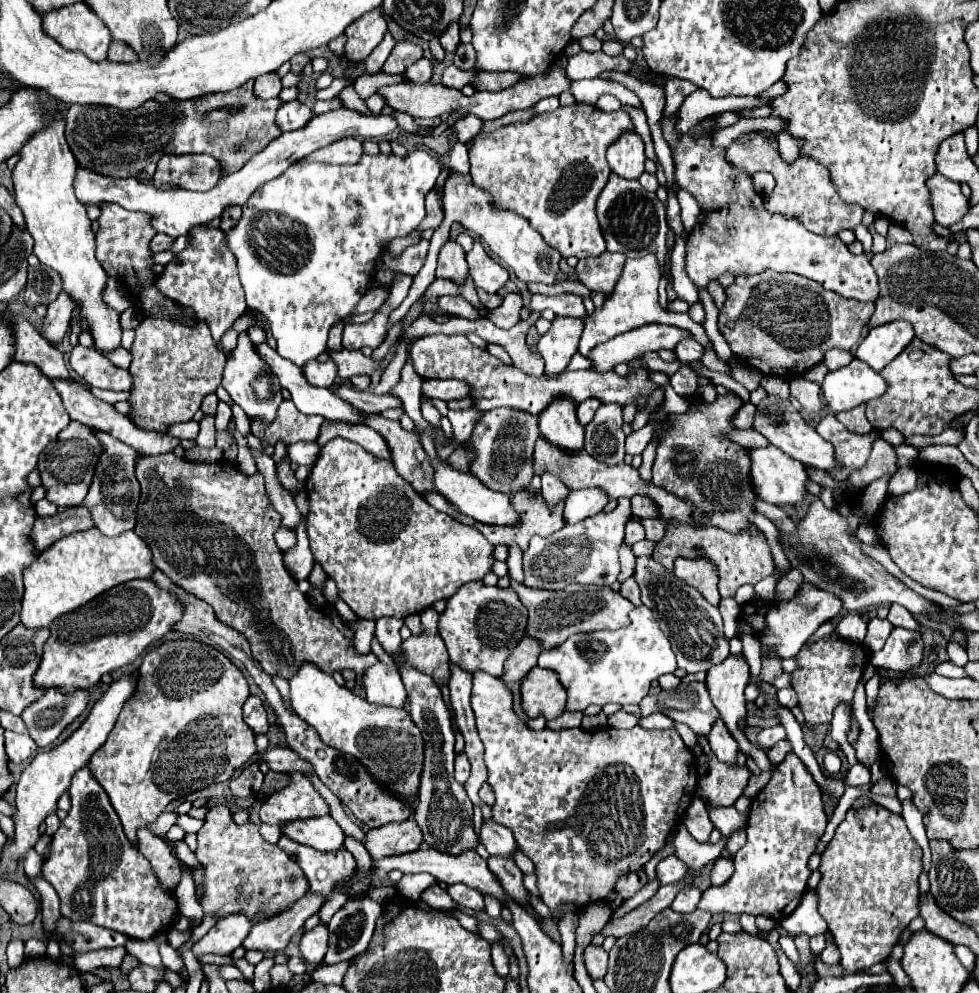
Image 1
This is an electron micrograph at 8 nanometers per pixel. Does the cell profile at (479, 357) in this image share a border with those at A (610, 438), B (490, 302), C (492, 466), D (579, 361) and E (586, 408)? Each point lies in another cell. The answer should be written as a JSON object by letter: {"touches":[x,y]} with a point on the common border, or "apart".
{"A":{"touches":[613,402]},"B":"apart","C":{"touches":[514,408]},"D":{"touches":[564,372]},"E":{"touches":[589,398]}}

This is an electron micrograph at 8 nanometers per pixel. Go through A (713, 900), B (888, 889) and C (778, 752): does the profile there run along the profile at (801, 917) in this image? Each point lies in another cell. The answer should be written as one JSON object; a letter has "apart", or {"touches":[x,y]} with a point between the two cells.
{"A":{"touches":[795,908]},"B":{"touches":[819,912]},"C":"apart"}

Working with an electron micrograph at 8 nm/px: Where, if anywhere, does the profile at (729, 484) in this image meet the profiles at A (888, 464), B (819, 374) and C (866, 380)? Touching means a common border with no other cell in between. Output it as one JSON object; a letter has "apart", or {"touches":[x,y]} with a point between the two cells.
{"A":"apart","B":"apart","C":"apart"}

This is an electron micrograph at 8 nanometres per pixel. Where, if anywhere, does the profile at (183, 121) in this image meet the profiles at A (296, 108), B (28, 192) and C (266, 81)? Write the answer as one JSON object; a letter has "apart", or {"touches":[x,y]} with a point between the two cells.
{"A":{"touches":[275,118]},"B":{"touches":[67,142]},"C":{"touches":[260,97]}}

